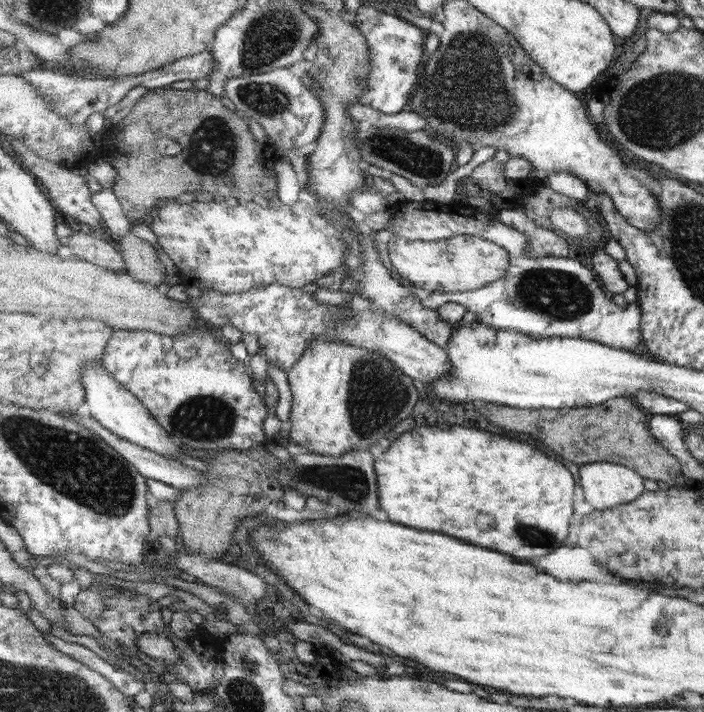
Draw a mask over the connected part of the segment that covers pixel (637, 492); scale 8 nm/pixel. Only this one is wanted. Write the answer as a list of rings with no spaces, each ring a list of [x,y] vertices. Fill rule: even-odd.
[[[613,461],[580,465],[578,475],[586,501],[594,509],[635,502],[646,491],[644,476]]]

